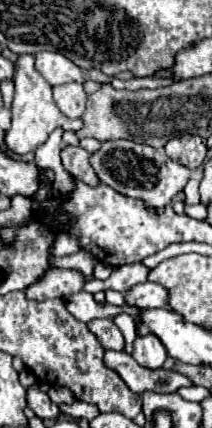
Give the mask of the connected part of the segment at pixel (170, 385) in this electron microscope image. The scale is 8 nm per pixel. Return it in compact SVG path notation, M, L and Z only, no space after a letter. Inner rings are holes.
M104 350L104 364L106 368L114 370L124 382L126 386L136 392L142 394L144 390L152 390L152 392L176 392L182 386L190 386L192 382L172 370L144 370L130 354L126 352L116 352L116 350Z

